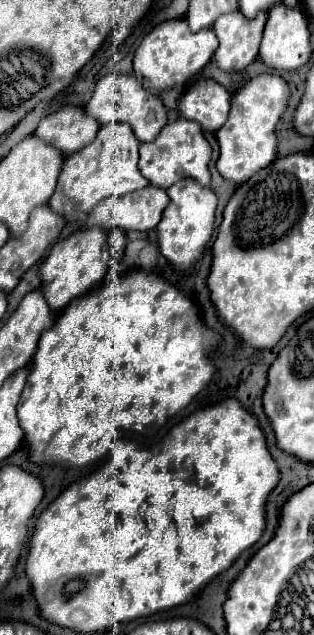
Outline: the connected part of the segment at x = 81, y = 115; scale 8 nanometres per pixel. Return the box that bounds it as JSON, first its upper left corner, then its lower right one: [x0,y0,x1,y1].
[35,105,99,155]

